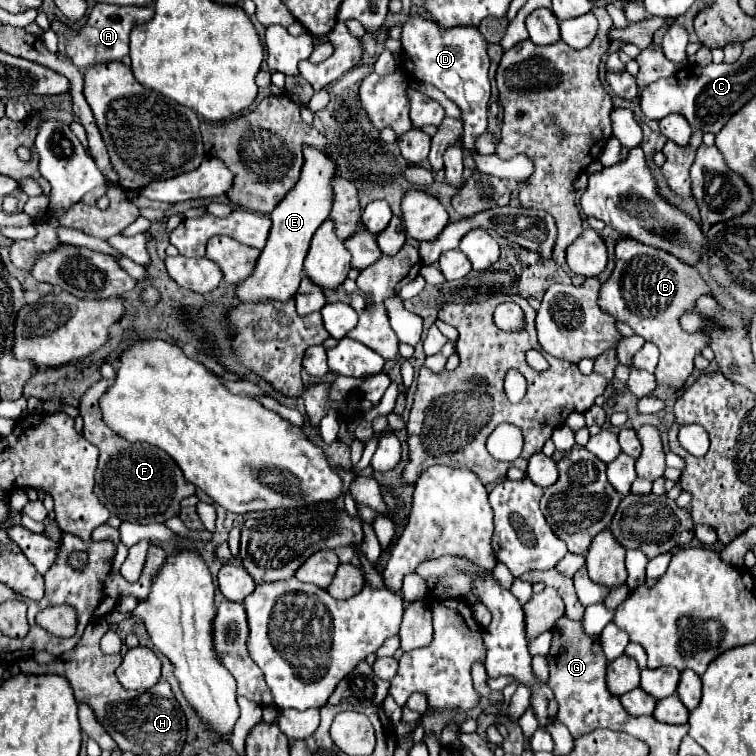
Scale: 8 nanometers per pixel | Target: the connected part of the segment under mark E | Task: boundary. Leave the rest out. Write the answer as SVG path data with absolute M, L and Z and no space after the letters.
M303 144L303 168L297 184L287 192L287 196L277 204L277 208L269 214L273 220L271 234L267 246L263 248L253 274L237 286L237 296L241 302L257 302L257 300L289 300L295 296L299 282L303 278L303 260L309 250L309 242L315 230L329 218L333 188L331 182L337 174L337 164L331 158L329 150L319 150L315 146Z

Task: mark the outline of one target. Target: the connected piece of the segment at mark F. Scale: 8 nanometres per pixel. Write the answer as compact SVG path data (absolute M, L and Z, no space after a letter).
M99 380L79 400L79 410L85 420L85 438L91 444L95 444L101 452L95 474L95 494L105 504L105 508L109 508L109 512L119 516L123 522L163 524L167 518L179 514L181 498L195 494L195 486L185 480L185 476L179 472L179 466L167 452L151 444L127 442L121 436L117 436L109 426L105 426L105 422L101 420L99 400L109 386L107 380Z

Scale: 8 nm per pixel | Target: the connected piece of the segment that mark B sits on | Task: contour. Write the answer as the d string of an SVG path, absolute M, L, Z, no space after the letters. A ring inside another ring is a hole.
M617 238L615 242L615 268L607 282L601 284L599 308L609 312L615 320L621 320L633 328L635 334L643 336L647 342L653 342L661 356L655 368L657 384L683 386L693 372L693 358L709 346L709 334L699 330L695 334L685 332L679 324L679 318L685 312L695 310L695 300L699 296L711 294L707 282L699 272L675 256L645 246L631 238Z

